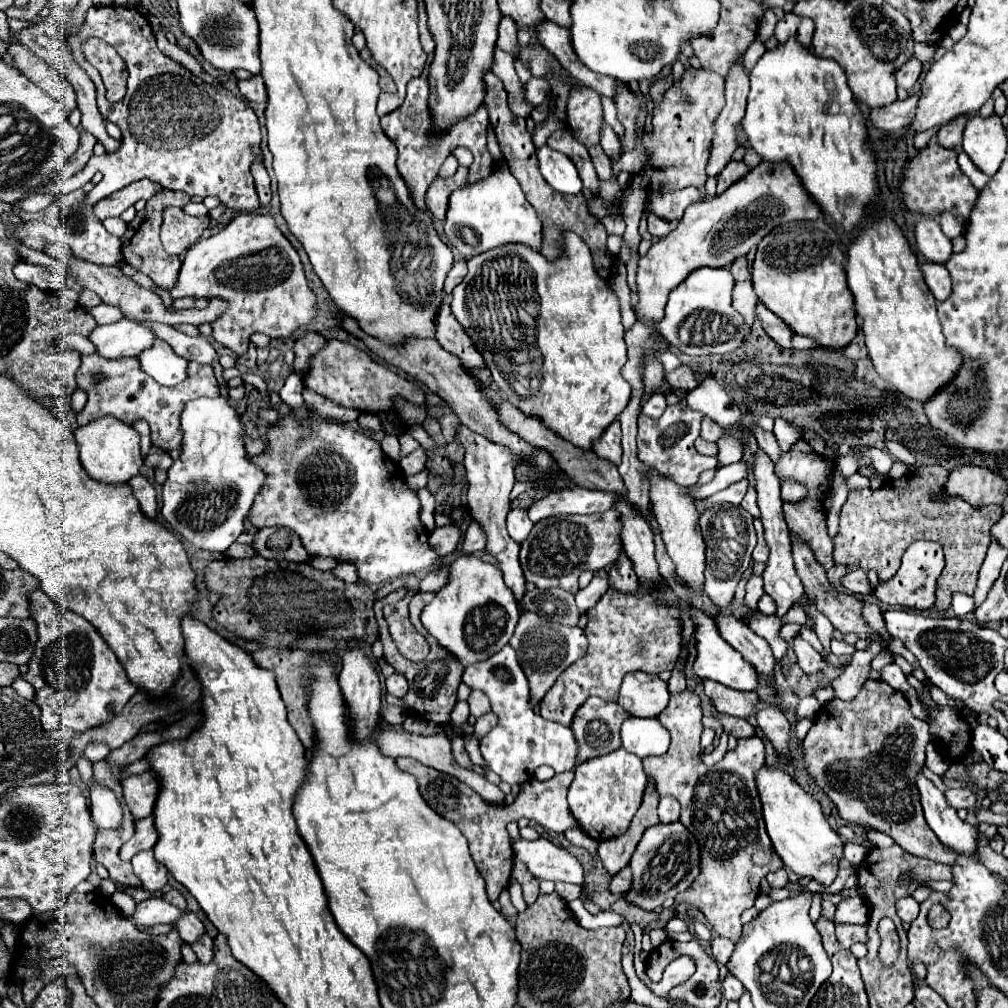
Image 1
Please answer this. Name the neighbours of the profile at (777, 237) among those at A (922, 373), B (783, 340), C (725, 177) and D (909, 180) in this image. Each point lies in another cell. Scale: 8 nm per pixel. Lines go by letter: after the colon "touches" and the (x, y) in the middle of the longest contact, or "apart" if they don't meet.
A: touches (851, 292)
B: touches (777, 316)
C: apart
D: apart

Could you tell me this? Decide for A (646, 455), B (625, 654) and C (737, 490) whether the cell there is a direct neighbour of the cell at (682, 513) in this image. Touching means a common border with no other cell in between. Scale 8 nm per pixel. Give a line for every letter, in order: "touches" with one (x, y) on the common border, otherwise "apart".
A: touches (668, 478)
B: apart
C: touches (694, 507)

